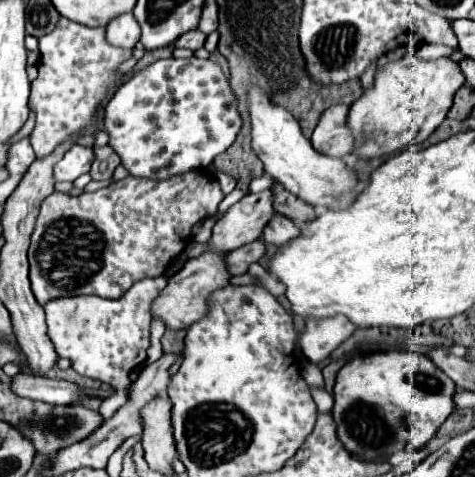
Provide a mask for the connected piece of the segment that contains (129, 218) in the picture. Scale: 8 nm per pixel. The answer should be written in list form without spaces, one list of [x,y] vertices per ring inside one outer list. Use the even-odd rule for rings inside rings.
[[[191,170],[163,182],[127,176],[109,184],[107,188],[91,194],[83,192],[79,196],[53,192],[41,204],[29,246],[29,280],[35,300],[43,306],[45,302],[57,300],[61,296],[95,294],[101,298],[119,298],[135,282],[163,276],[169,264],[187,248],[191,240],[191,228],[197,222],[215,216],[221,200],[223,192],[217,180],[203,170]]]

